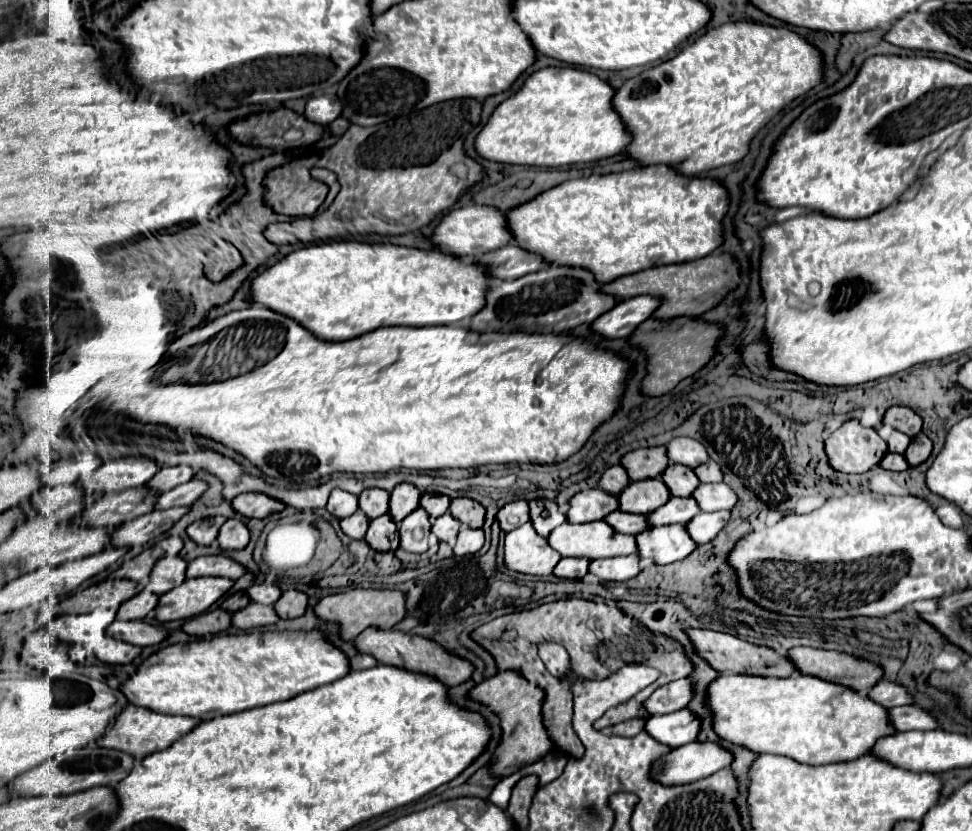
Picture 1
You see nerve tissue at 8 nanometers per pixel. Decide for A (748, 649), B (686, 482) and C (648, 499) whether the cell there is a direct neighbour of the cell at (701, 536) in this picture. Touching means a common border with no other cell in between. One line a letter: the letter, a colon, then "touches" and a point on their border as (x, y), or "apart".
A: apart
B: apart
C: apart

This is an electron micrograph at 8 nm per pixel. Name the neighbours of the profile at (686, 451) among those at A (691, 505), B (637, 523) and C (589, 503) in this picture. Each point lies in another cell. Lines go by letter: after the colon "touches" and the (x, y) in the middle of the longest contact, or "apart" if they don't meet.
A: apart
B: apart
C: apart

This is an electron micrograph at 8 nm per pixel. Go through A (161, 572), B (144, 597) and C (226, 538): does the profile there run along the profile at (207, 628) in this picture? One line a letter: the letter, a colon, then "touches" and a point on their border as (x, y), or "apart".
A: apart
B: apart
C: apart

